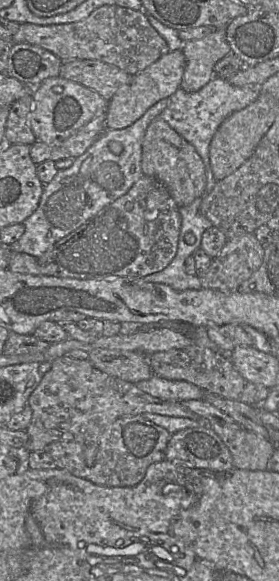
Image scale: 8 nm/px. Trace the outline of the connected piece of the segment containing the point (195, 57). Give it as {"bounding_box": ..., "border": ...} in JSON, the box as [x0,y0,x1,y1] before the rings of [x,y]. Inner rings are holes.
{"bounding_box":[180,27,231,93],"border":[[[225,27],[216,28],[202,39],[185,41],[180,49],[186,58],[180,88],[189,93],[205,86],[215,76],[215,64],[231,53]]]}

